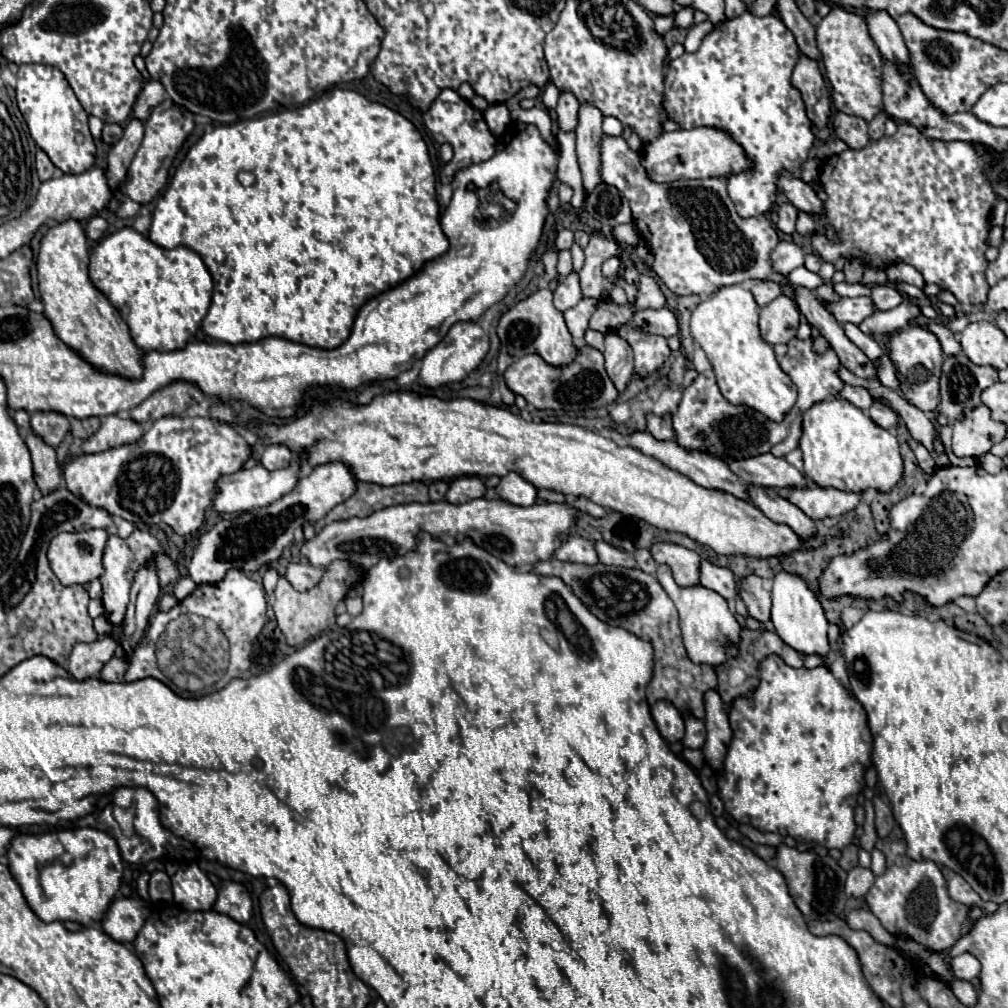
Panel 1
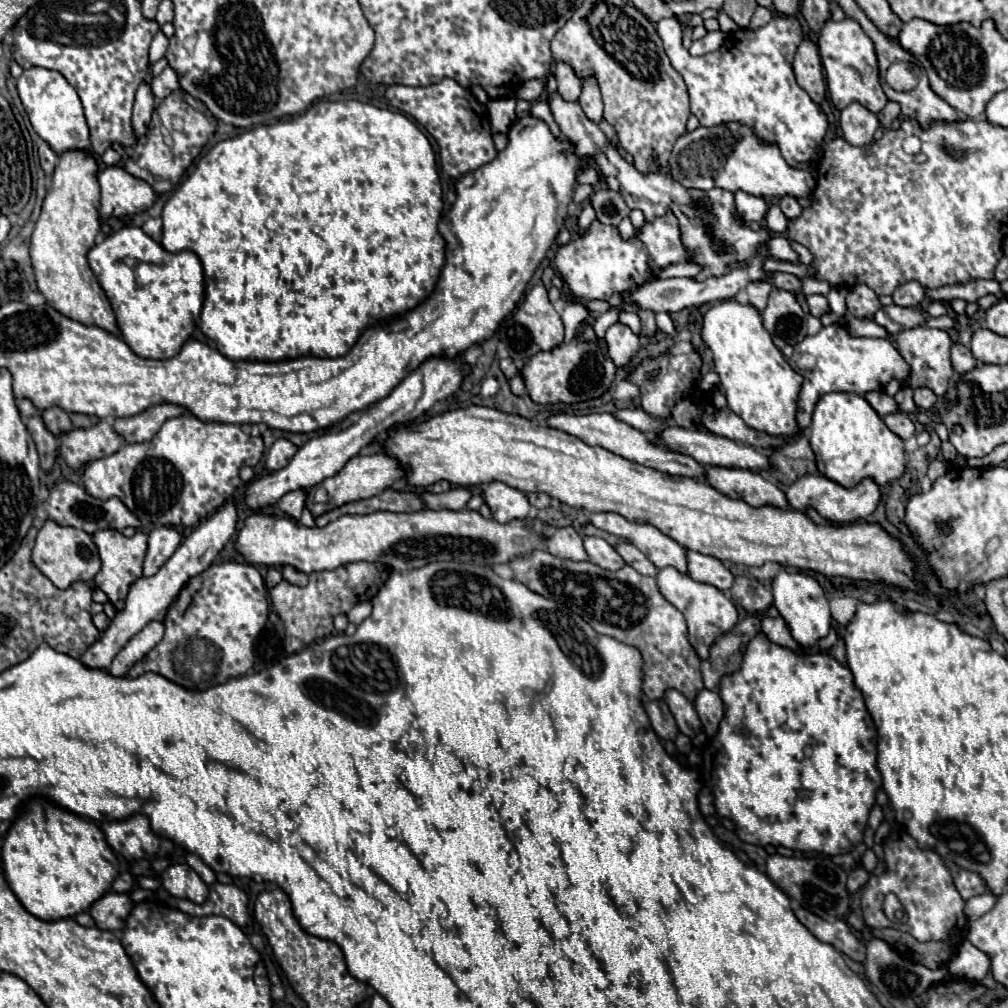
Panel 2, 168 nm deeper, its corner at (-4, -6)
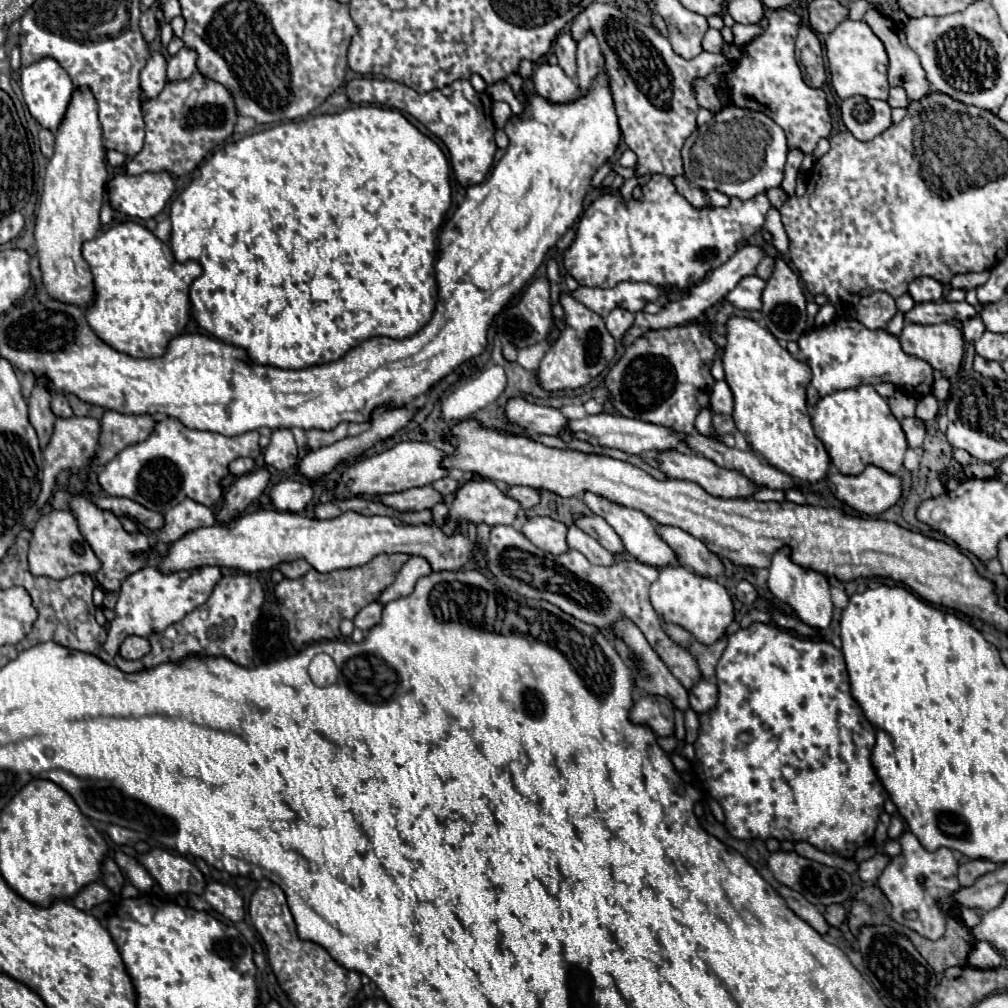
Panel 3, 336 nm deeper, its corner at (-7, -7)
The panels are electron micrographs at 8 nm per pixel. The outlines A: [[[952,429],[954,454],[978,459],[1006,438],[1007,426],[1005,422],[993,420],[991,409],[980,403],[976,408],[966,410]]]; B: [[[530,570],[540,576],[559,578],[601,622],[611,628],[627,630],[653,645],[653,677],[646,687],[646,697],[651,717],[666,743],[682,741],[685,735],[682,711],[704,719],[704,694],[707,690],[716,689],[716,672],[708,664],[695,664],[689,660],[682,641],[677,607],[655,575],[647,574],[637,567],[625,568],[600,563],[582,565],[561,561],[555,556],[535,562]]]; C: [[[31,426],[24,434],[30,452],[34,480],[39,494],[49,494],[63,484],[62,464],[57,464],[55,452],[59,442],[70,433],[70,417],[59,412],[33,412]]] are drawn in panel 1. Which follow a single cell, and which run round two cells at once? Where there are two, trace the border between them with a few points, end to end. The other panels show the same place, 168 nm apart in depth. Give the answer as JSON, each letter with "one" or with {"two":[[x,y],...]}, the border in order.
{"A":"one","B":{"two":[[650,705],[656,700],[665,699],[670,701],[680,712]]},"C":{"two":[[30,429],[47,443],[57,448]]}}

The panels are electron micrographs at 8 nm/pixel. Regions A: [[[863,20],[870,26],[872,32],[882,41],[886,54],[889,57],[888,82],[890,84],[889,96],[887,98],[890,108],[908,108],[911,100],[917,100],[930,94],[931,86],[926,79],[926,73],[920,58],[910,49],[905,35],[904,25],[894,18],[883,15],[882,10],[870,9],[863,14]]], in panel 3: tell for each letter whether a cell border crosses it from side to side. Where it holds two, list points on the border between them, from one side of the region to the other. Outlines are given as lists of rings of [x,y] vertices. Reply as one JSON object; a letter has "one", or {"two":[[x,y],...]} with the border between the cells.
{"A":{"two":[[891,86],[896,83],[900,85],[911,99]]}}

